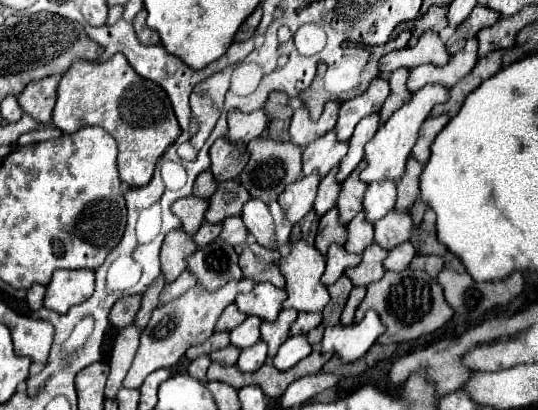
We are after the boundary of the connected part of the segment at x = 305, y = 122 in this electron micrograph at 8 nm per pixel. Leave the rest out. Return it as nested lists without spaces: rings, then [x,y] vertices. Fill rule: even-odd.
[[[327,102],[321,118],[313,122],[313,120],[309,120],[307,110],[301,106],[293,114],[293,118],[291,118],[289,142],[297,144],[299,148],[309,146],[311,142],[321,138],[323,134],[327,134],[335,126],[335,122],[337,122],[337,110],[339,110],[339,102]]]

